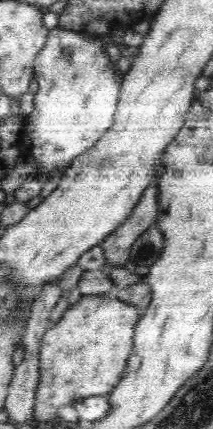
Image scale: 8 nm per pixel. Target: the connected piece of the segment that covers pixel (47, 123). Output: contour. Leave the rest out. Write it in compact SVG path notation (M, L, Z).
M53 27L48 34L45 44L39 49L36 59L34 60L34 79L39 83L39 90L34 94L34 107L33 111L25 116L23 121L23 128L21 135L16 145L21 150L23 155L30 155L35 158L37 164L37 179L41 181L48 181L49 174L54 170L65 170L77 155L85 152L88 148L91 148L100 138L103 136L106 130L109 130L114 125L114 116L117 110L118 100L119 100L119 86L117 84L120 80L115 80L115 78L120 78L120 74L115 74L114 62L109 60L107 56L107 50L103 46L102 39L97 39L97 37L91 37L91 34L87 36L85 32L73 32L73 29L62 29L61 27Z

